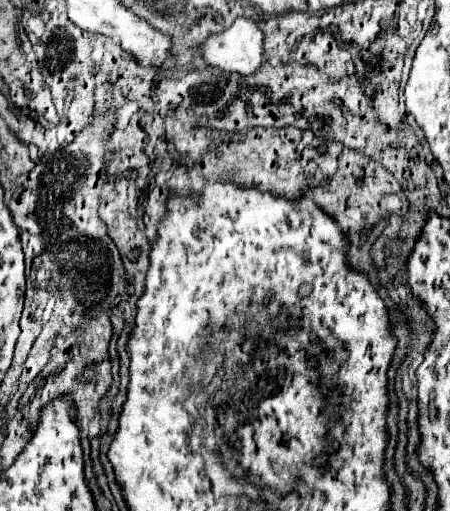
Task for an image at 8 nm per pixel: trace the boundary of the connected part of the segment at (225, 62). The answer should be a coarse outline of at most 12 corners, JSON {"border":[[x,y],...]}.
{"border":[[250,18],[202,46],[208,64],[252,76],[264,62],[264,32]]}

